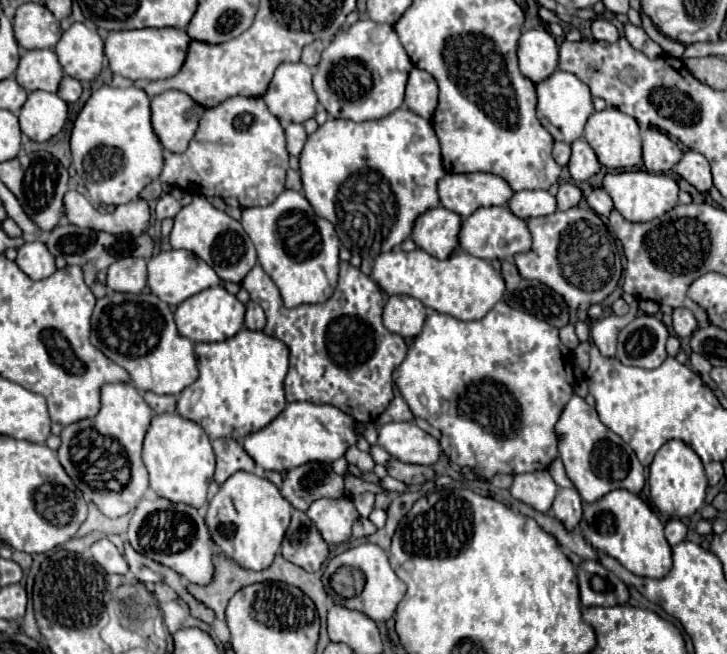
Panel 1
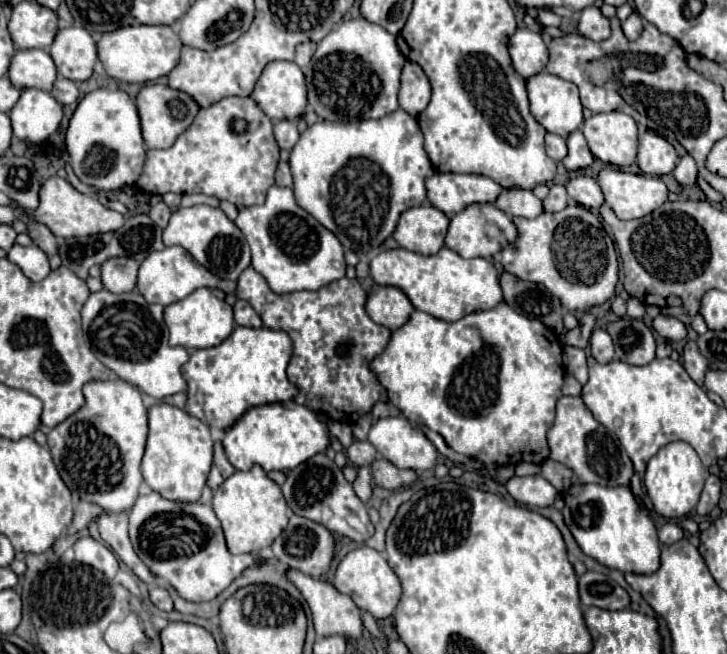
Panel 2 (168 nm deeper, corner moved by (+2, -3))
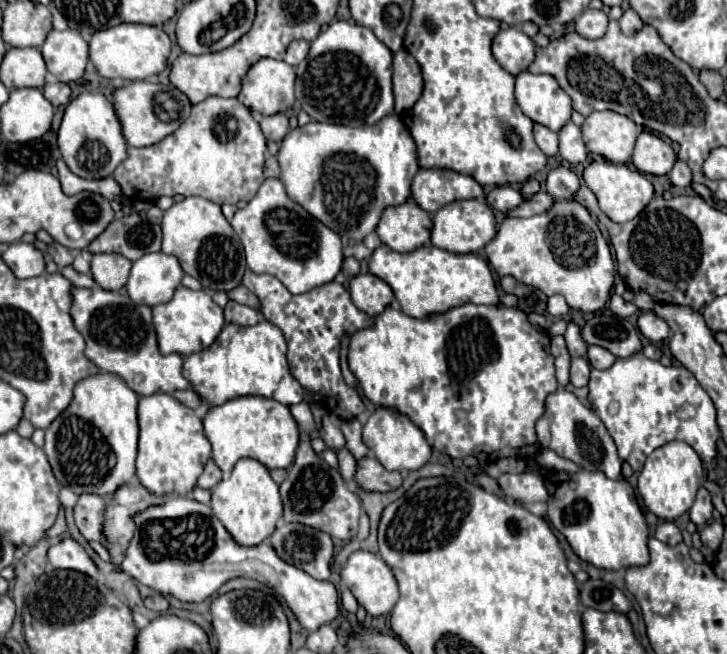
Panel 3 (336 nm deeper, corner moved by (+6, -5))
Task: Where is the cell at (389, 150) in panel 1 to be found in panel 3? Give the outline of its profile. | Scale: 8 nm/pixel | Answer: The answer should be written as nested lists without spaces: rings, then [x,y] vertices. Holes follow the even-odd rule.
[[[397,115],[365,127],[311,121],[283,137],[277,161],[287,195],[349,241],[363,241],[375,231],[385,207],[407,201],[411,177],[419,171],[415,141]]]

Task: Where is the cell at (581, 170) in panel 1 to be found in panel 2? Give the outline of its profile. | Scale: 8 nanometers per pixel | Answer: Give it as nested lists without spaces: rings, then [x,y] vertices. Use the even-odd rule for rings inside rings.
[[[573,131],[567,137],[567,147],[569,147],[569,153],[567,153],[567,159],[563,159],[563,165],[569,173],[593,165],[593,155],[591,155],[581,131]]]

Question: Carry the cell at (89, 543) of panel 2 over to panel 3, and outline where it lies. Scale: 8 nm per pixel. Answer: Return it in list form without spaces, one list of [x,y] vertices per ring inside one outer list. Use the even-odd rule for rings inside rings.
[[[63,539],[57,545],[53,545],[47,551],[47,561],[55,567],[55,569],[73,569],[79,573],[85,573],[89,577],[97,575],[97,567],[95,563],[87,557],[85,549],[73,541],[73,539]]]

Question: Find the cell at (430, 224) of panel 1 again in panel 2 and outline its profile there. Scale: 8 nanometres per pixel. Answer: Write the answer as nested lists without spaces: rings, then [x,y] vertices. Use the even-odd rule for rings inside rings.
[[[425,203],[403,211],[395,229],[395,241],[399,247],[421,253],[435,255],[445,245],[445,235],[449,227],[449,217]]]

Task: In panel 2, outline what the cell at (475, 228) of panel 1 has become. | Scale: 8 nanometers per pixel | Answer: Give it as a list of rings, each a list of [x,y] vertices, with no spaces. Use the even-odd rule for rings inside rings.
[[[473,203],[465,211],[451,217],[445,245],[465,259],[475,259],[475,257],[491,259],[493,255],[501,253],[503,247],[513,243],[517,237],[519,237],[519,233],[517,233],[513,219],[507,217],[503,211],[499,211],[499,207],[495,207],[493,203],[483,203],[483,205]]]

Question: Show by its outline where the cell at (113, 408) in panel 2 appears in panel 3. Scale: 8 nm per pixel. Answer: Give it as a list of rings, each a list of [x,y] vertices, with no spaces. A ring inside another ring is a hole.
[[[97,373],[93,377],[81,379],[75,385],[73,401],[45,431],[45,447],[43,447],[53,467],[53,473],[63,487],[69,487],[77,495],[81,493],[107,495],[107,493],[113,493],[119,485],[133,481],[137,439],[139,439],[137,401],[139,397],[135,395],[135,391],[131,391],[129,385],[113,373]]]

